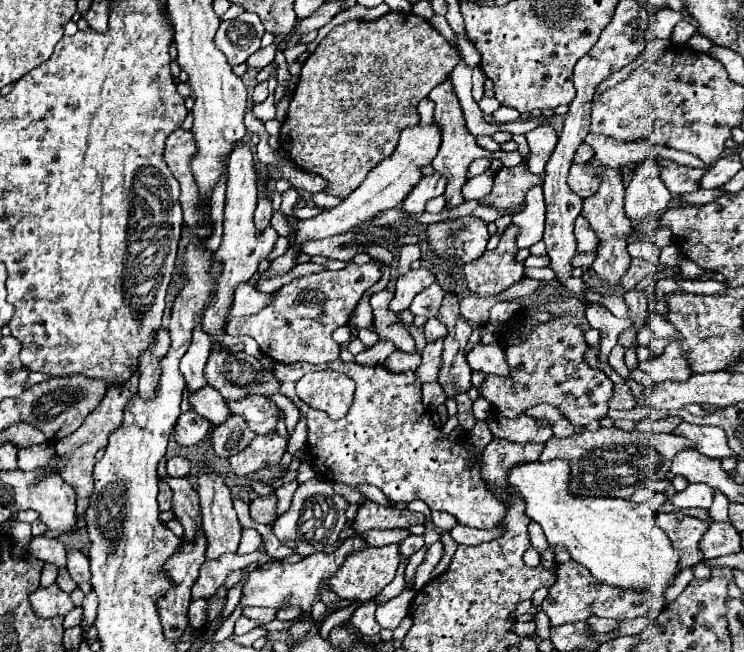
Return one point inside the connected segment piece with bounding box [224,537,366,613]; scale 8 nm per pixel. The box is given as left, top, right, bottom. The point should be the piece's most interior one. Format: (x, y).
(285, 585)

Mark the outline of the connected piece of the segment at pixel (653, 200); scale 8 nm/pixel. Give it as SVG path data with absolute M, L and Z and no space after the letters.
M644 161L636 175L632 177L630 185L626 187L624 197L624 211L631 221L639 221L652 211L660 211L652 205L668 205L670 191L662 183L658 175L658 165L652 161Z

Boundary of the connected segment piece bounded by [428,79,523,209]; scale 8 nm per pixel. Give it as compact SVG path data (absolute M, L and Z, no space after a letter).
M446 79L444 83L440 83L438 87L434 87L428 95L434 103L436 103L436 111L434 111L434 119L432 123L438 125L440 133L442 133L442 145L440 145L440 151L436 155L436 159L432 161L432 167L444 175L448 179L448 185L446 185L446 209L452 209L452 207L458 207L464 203L462 199L462 185L466 183L466 171L468 171L468 165L478 158L490 158L490 159L500 159L504 166L514 167L523 161L523 157L518 151L505 152L502 150L490 152L482 147L476 145L476 139L474 135L468 131L466 127L466 121L464 121L464 113L462 113L462 107L458 103L458 97L454 93L454 87L452 87L452 81Z

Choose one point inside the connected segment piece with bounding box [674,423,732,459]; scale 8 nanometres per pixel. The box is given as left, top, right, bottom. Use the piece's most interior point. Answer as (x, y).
(711, 441)

